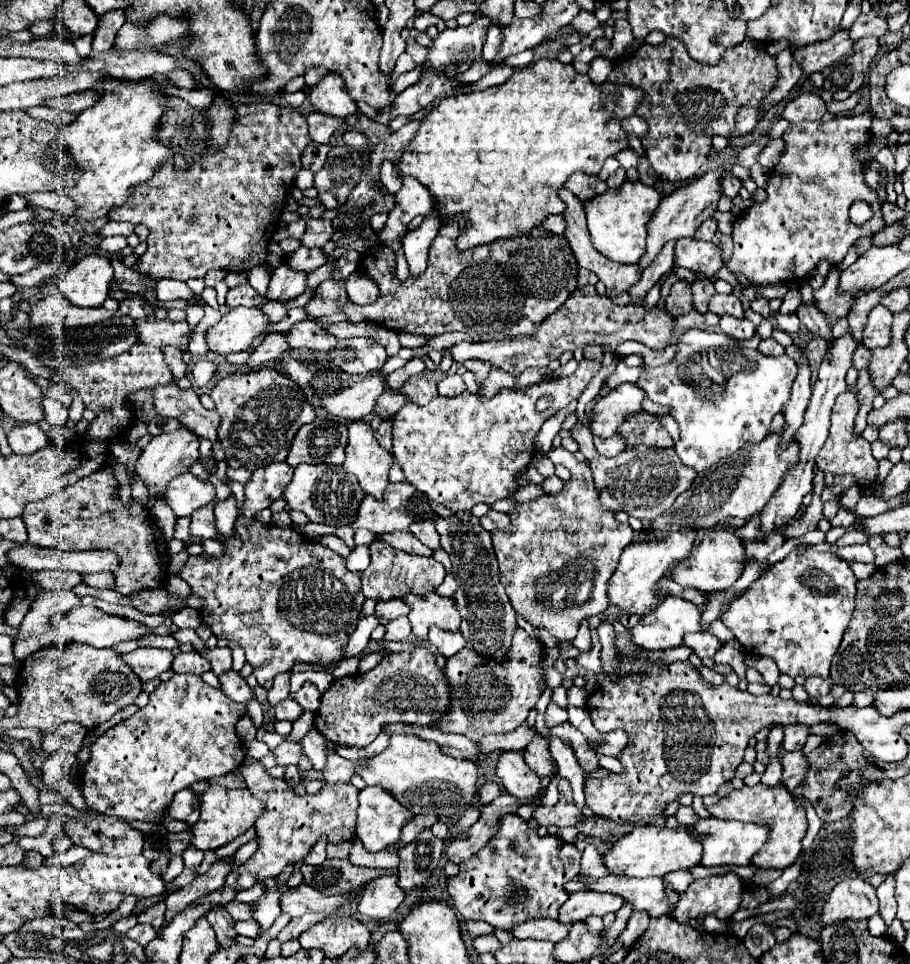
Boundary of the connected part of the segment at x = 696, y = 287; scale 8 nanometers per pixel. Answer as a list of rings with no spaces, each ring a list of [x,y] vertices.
[[[699,280],[692,284],[693,305],[699,313],[707,313],[707,301],[716,293],[713,283]]]

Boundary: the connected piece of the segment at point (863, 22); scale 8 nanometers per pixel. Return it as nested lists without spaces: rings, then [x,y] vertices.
[[[871,11],[869,15],[859,15],[857,21],[853,23],[853,27],[849,29],[849,39],[851,41],[859,41],[863,37],[881,37],[887,31],[887,23],[885,23],[885,15],[879,17],[875,11]]]

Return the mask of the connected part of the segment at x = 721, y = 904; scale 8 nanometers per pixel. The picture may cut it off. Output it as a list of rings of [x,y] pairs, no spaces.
[[[733,873],[723,877],[707,877],[697,879],[689,885],[685,893],[681,893],[681,901],[675,909],[675,919],[685,923],[687,919],[697,919],[701,915],[715,915],[717,919],[731,919],[741,903],[741,879]]]

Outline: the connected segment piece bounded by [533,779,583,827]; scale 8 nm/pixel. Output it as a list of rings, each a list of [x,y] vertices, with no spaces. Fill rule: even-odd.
[[[559,779],[559,801],[553,807],[539,807],[533,813],[533,819],[545,827],[549,825],[569,827],[569,825],[577,825],[579,821],[583,821],[579,807],[573,803],[571,785],[567,779]]]

